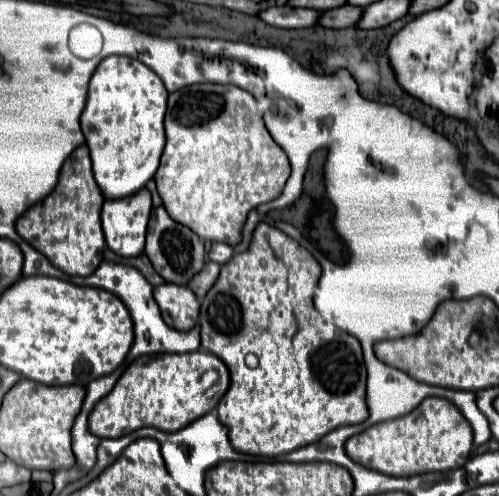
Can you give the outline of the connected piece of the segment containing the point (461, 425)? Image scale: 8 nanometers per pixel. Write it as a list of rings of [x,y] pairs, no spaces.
[[[425,398],[413,412],[389,420],[389,422],[379,422],[367,430],[363,430],[357,436],[351,436],[345,442],[345,452],[347,456],[371,470],[377,470],[381,474],[387,476],[415,476],[415,474],[425,474],[425,472],[447,472],[447,470],[455,470],[461,468],[465,464],[465,460],[469,458],[471,452],[471,442],[473,442],[473,432],[469,422],[461,416],[461,412],[457,408],[453,408],[453,404],[445,398]]]

